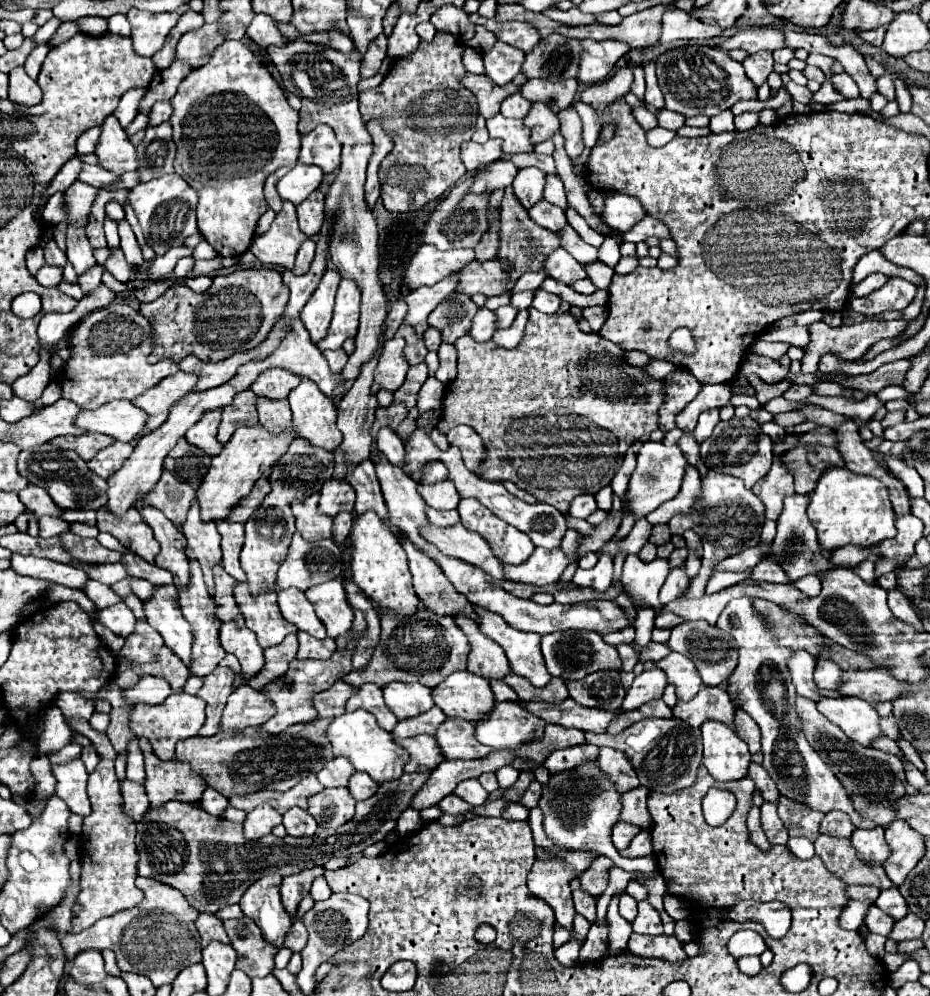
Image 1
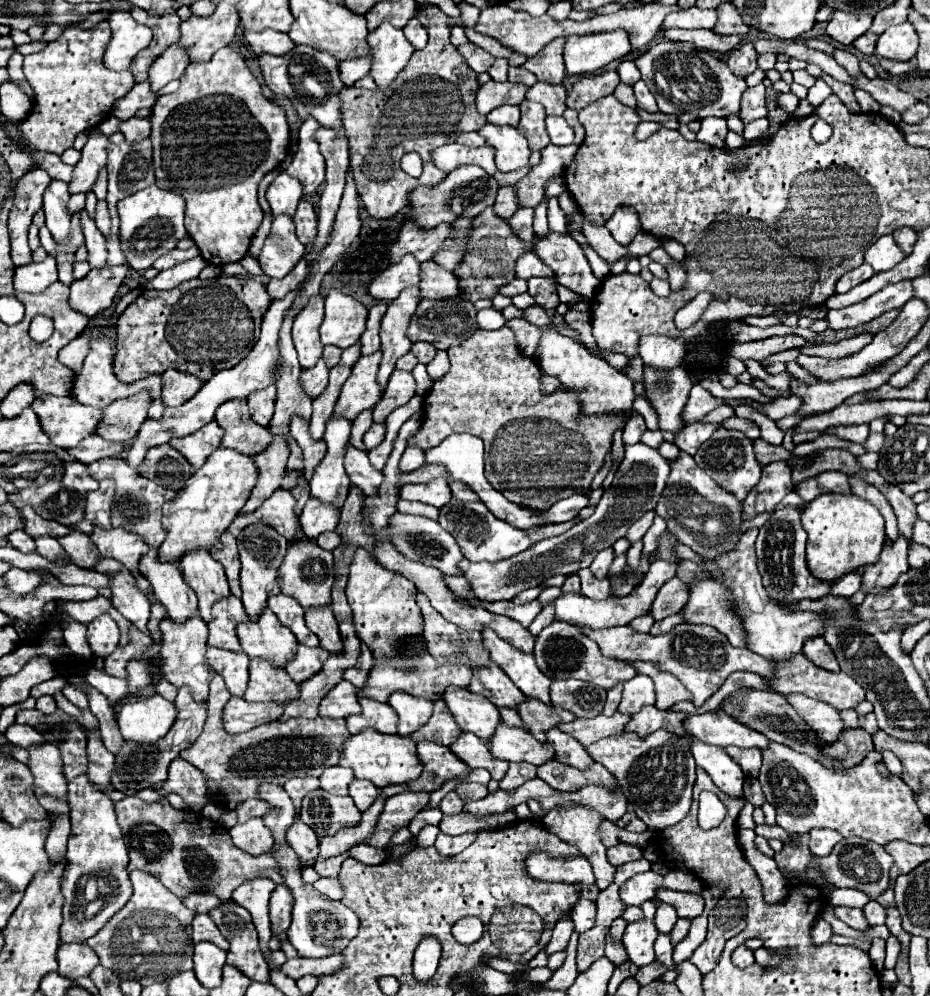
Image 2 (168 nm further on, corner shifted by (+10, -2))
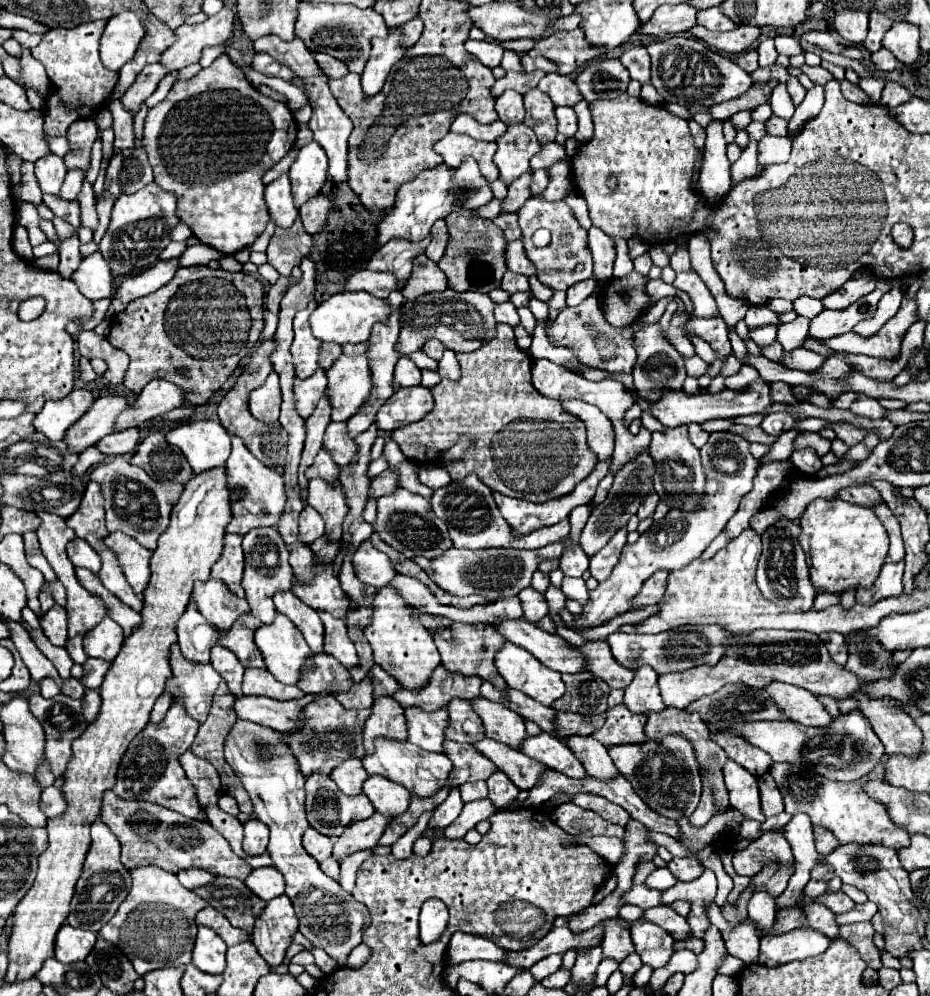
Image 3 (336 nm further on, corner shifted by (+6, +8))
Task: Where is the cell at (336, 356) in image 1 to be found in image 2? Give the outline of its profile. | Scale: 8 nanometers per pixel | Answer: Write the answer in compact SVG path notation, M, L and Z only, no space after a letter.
M320 358L316 362L316 366L302 370L300 380L304 384L304 390L308 390L308 396L316 398L316 396L320 396L324 392L324 388L328 386L328 374L330 374L330 368L326 366L324 358Z

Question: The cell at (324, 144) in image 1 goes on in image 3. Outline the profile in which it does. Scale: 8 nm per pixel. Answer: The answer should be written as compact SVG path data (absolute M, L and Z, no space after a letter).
M310 142L304 148L300 148L298 158L294 160L288 172L294 204L298 208L316 194L320 194L320 188L326 182L326 168L328 158L318 142Z

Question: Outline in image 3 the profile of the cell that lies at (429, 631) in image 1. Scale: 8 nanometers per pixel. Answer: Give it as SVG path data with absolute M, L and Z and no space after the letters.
M438 666L432 674L430 684L420 692L410 692L400 688L398 694L394 694L394 700L398 700L404 708L420 708L426 712L446 708L450 700L454 698L466 698L474 700L480 696L480 678L464 678L462 674L452 674L444 670L444 666Z

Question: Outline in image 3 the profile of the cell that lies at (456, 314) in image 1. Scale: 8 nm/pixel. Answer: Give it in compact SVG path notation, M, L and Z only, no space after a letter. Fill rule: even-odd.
M454 290L424 294L412 302L406 302L400 308L400 336L396 342L396 350L400 354L410 354L420 350L426 340L438 338L452 352L474 352L480 346L484 346L484 342L494 338L496 332L494 306L496 304L490 300L488 294L480 294L480 292L456 294ZM440 322L448 322L448 326Z

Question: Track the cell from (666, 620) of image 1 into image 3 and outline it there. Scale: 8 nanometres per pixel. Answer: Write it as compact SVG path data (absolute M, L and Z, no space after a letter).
M824 632L824 634L820 634L820 640L828 648L832 660L838 666L844 666L846 664L846 658L848 658L848 650L846 650L846 644L844 644L844 636L838 634L838 632Z

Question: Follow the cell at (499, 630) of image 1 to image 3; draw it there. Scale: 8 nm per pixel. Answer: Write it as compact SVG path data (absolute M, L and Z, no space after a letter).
M506 642L504 650L496 654L496 668L506 680L508 688L520 690L544 706L552 706L552 702L566 692L558 672L552 672L530 652L512 642Z

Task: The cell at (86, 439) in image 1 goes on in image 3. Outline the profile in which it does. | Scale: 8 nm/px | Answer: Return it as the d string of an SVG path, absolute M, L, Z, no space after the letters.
M130 428L130 430L124 430L124 432L114 432L114 434L104 436L96 446L100 448L100 452L104 452L108 456L130 454L130 452L134 452L138 438L140 438L140 430Z

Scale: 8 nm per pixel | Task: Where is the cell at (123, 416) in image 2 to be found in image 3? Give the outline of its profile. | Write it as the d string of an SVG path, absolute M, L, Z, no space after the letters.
M118 394L98 396L90 410L66 432L64 442L68 444L68 450L80 454L88 446L102 440L106 434L112 434L116 416L124 412L128 406L128 398L122 398Z

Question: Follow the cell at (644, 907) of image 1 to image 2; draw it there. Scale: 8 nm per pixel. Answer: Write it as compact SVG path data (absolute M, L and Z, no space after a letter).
M640 906L644 912L644 920L632 922L626 926L624 932L624 948L630 956L630 962L636 966L646 966L654 962L654 940L656 940L656 928L654 928L654 914L646 910L648 906Z

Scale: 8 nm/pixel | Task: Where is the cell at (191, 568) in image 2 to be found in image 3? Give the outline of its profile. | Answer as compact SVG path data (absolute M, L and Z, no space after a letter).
M214 578L208 582L196 582L192 598L200 614L220 632L228 632L242 614L250 612L246 600L236 598L224 584L214 582Z

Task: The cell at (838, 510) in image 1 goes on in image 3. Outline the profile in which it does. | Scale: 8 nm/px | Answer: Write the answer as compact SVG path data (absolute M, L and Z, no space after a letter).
M840 498L834 502L824 502L816 500L808 504L800 518L800 544L802 548L806 546L806 554L810 556L810 580L818 592L832 592L832 594L842 594L848 590L858 590L858 588L870 588L874 580L878 578L882 566L886 564L886 554L888 554L888 534L882 526L882 522L876 518L874 510L848 504Z

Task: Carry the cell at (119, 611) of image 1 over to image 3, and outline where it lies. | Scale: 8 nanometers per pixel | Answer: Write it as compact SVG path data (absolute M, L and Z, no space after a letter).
M102 618L102 622L90 630L84 636L84 652L90 658L102 658L102 660L114 660L118 656L118 650L124 642L120 626L112 618Z

